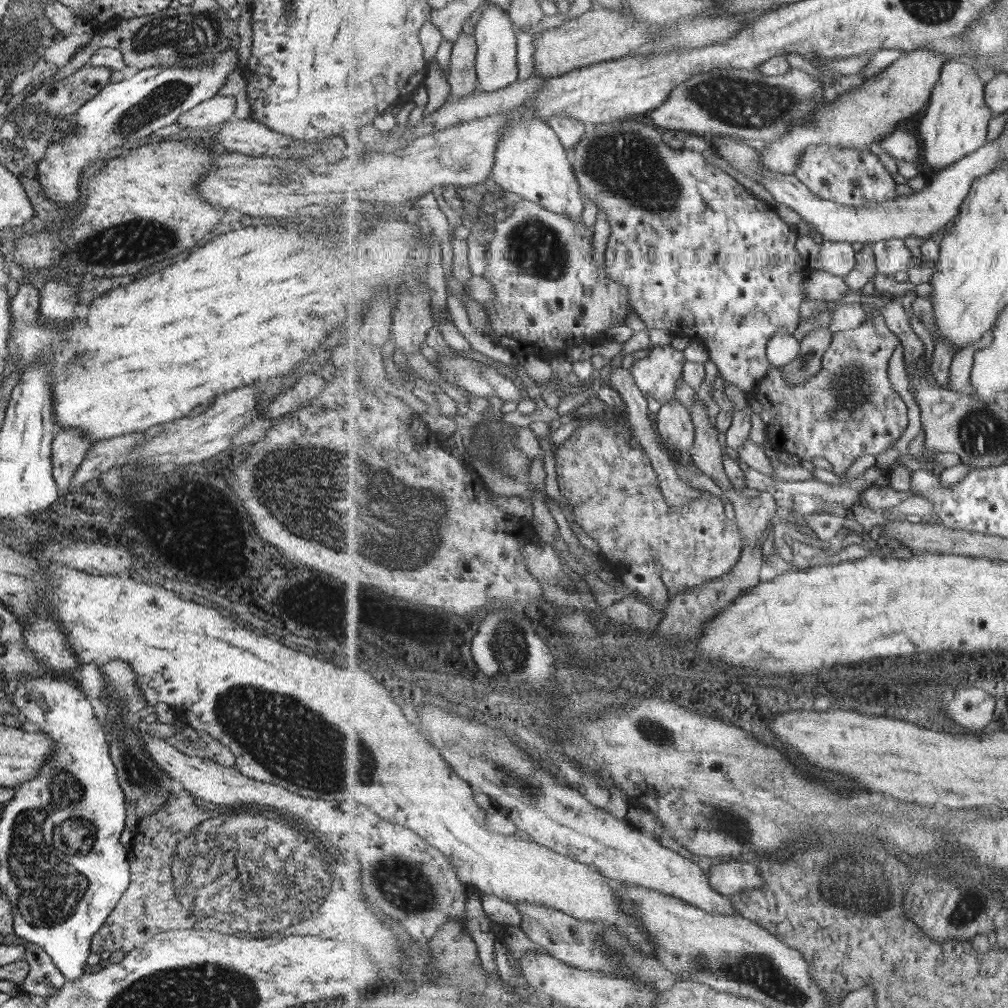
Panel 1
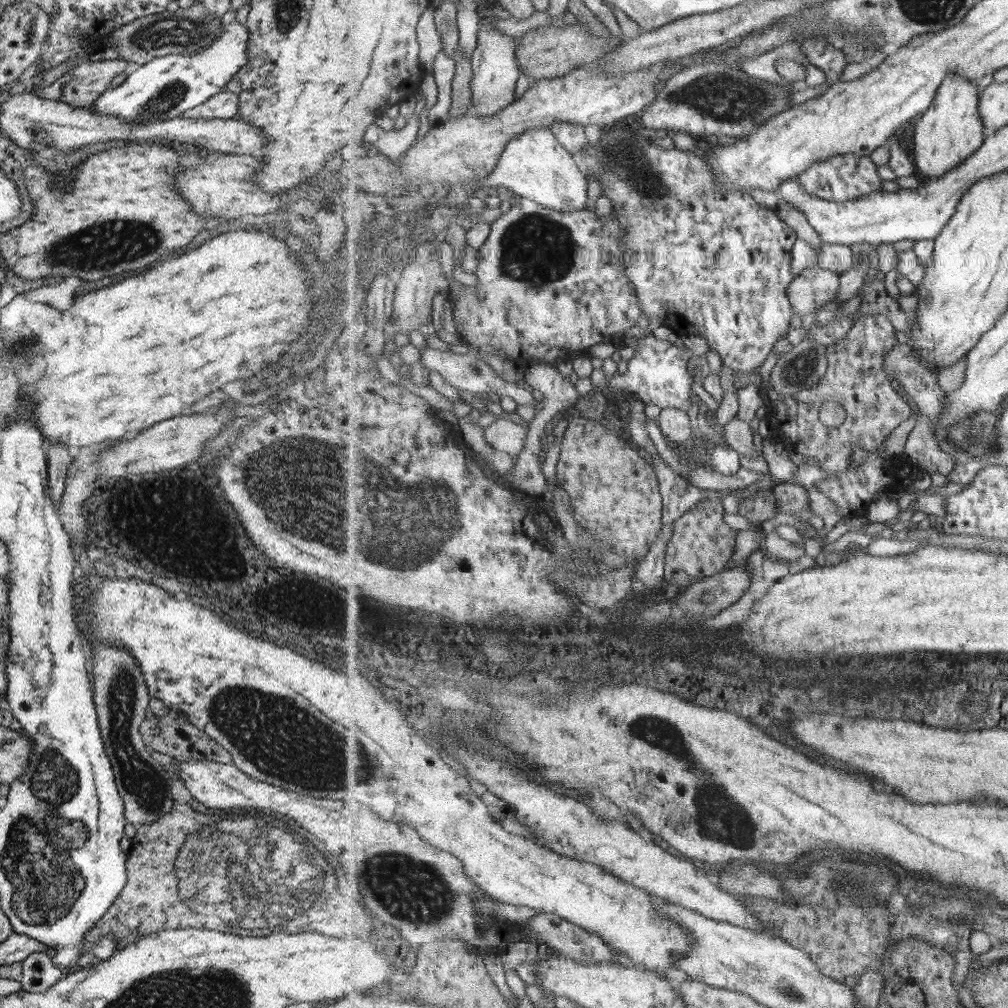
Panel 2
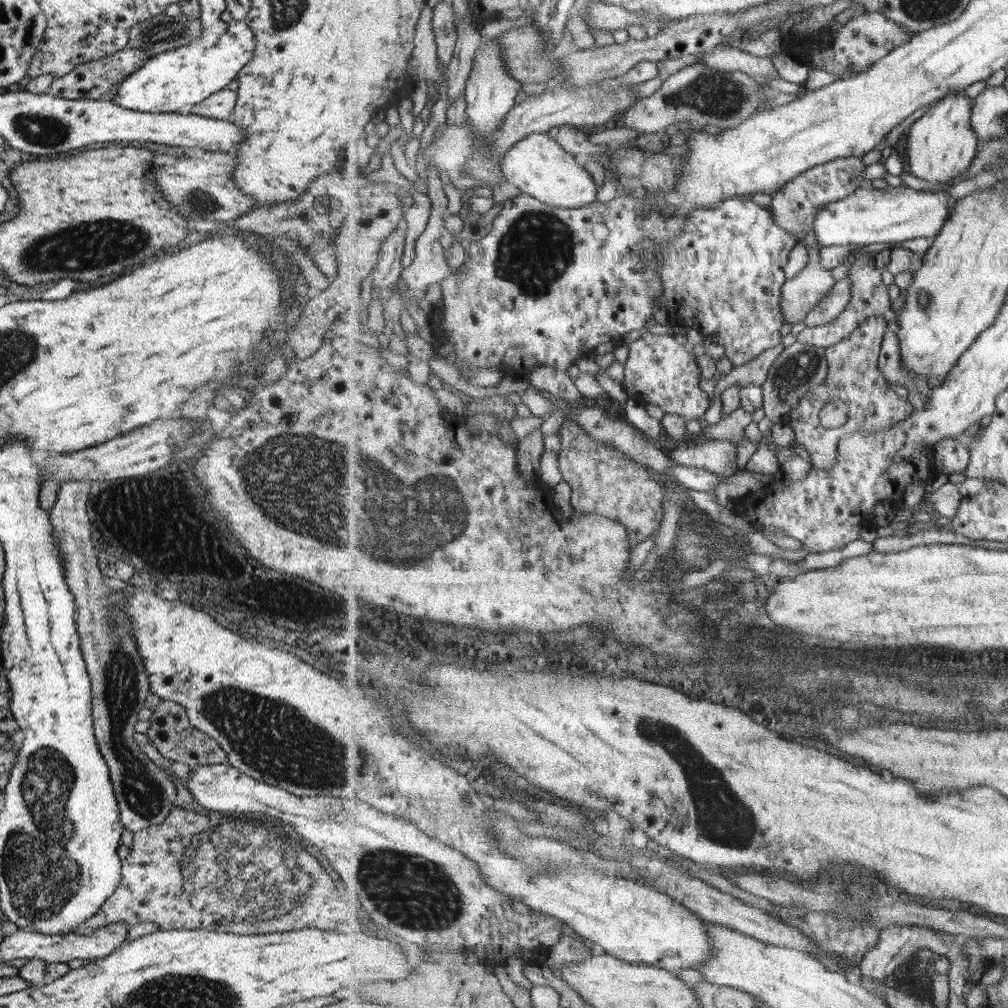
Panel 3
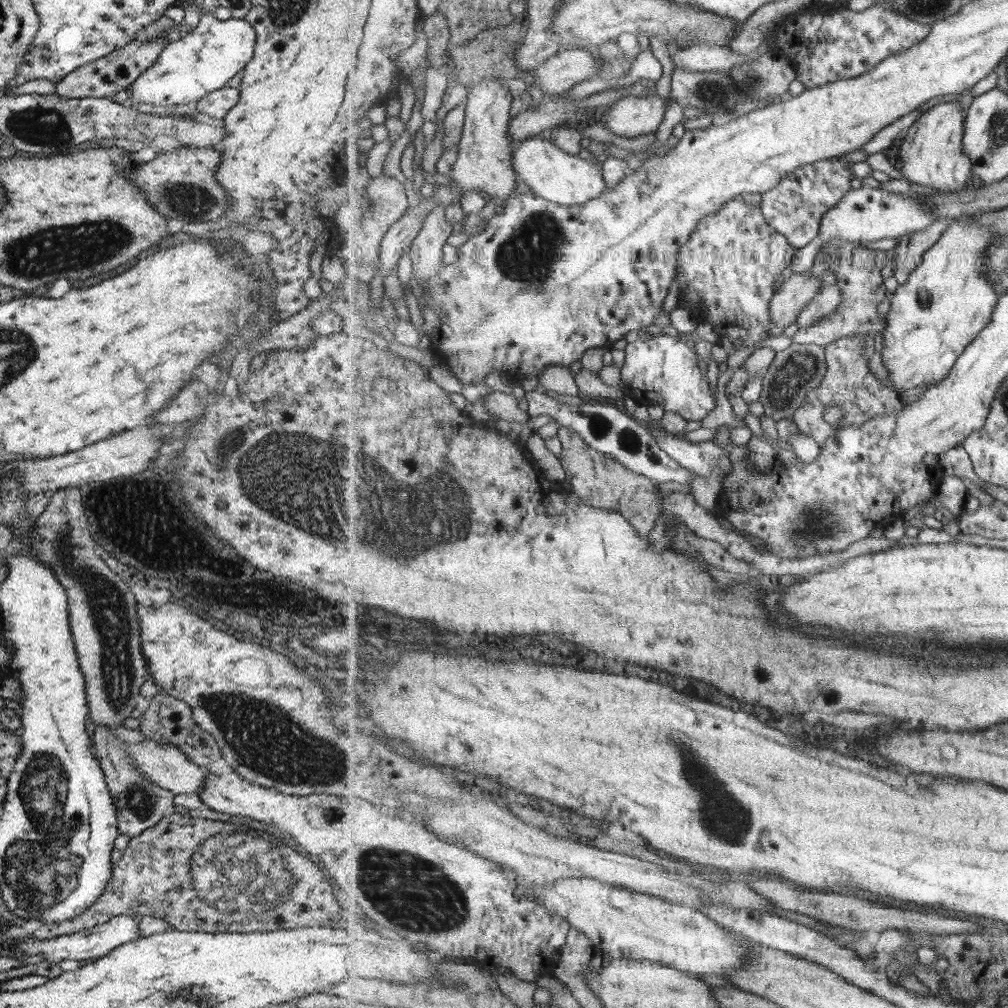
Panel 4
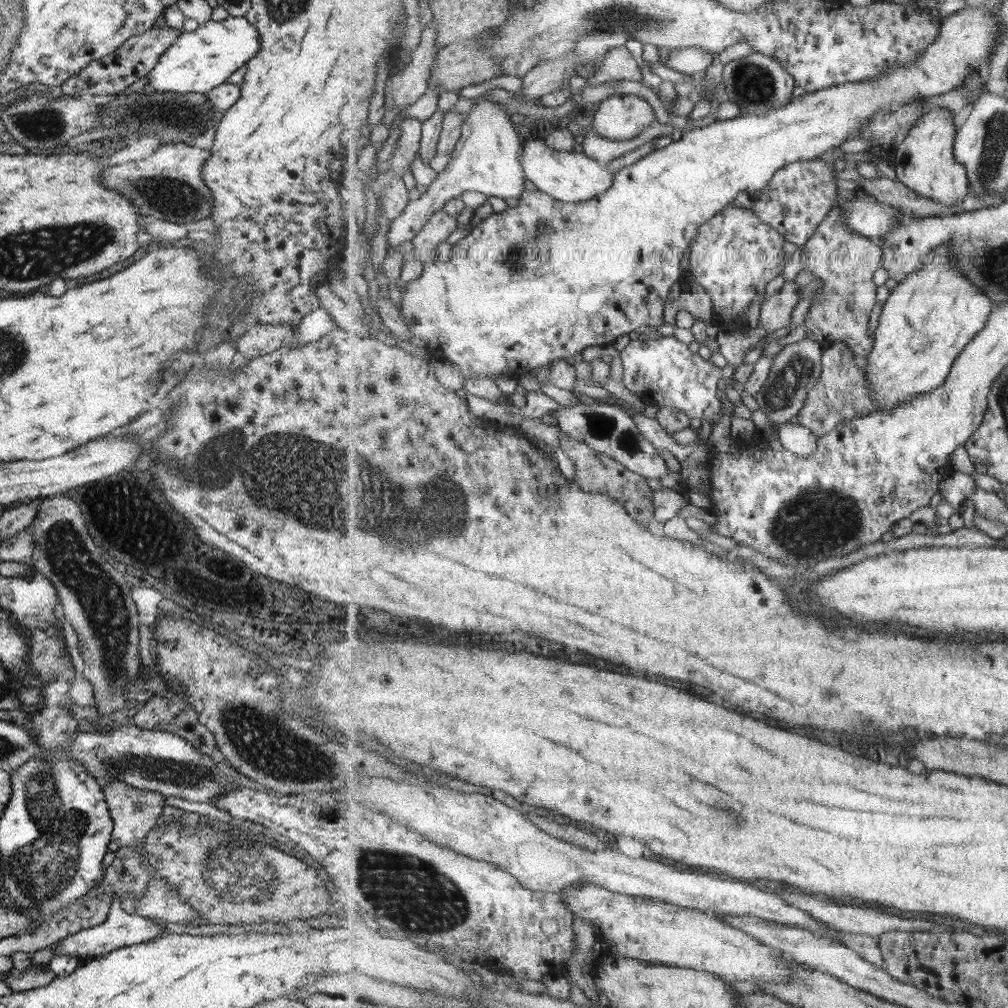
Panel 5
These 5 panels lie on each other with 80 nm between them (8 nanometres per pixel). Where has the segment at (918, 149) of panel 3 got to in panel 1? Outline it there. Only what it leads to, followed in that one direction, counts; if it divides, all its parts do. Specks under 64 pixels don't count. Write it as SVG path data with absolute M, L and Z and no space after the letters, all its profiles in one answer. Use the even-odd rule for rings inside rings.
M949 60L940 75L916 131L921 136L925 166L939 172L985 146L989 122L994 117L986 101L987 80L981 70L967 63Z

